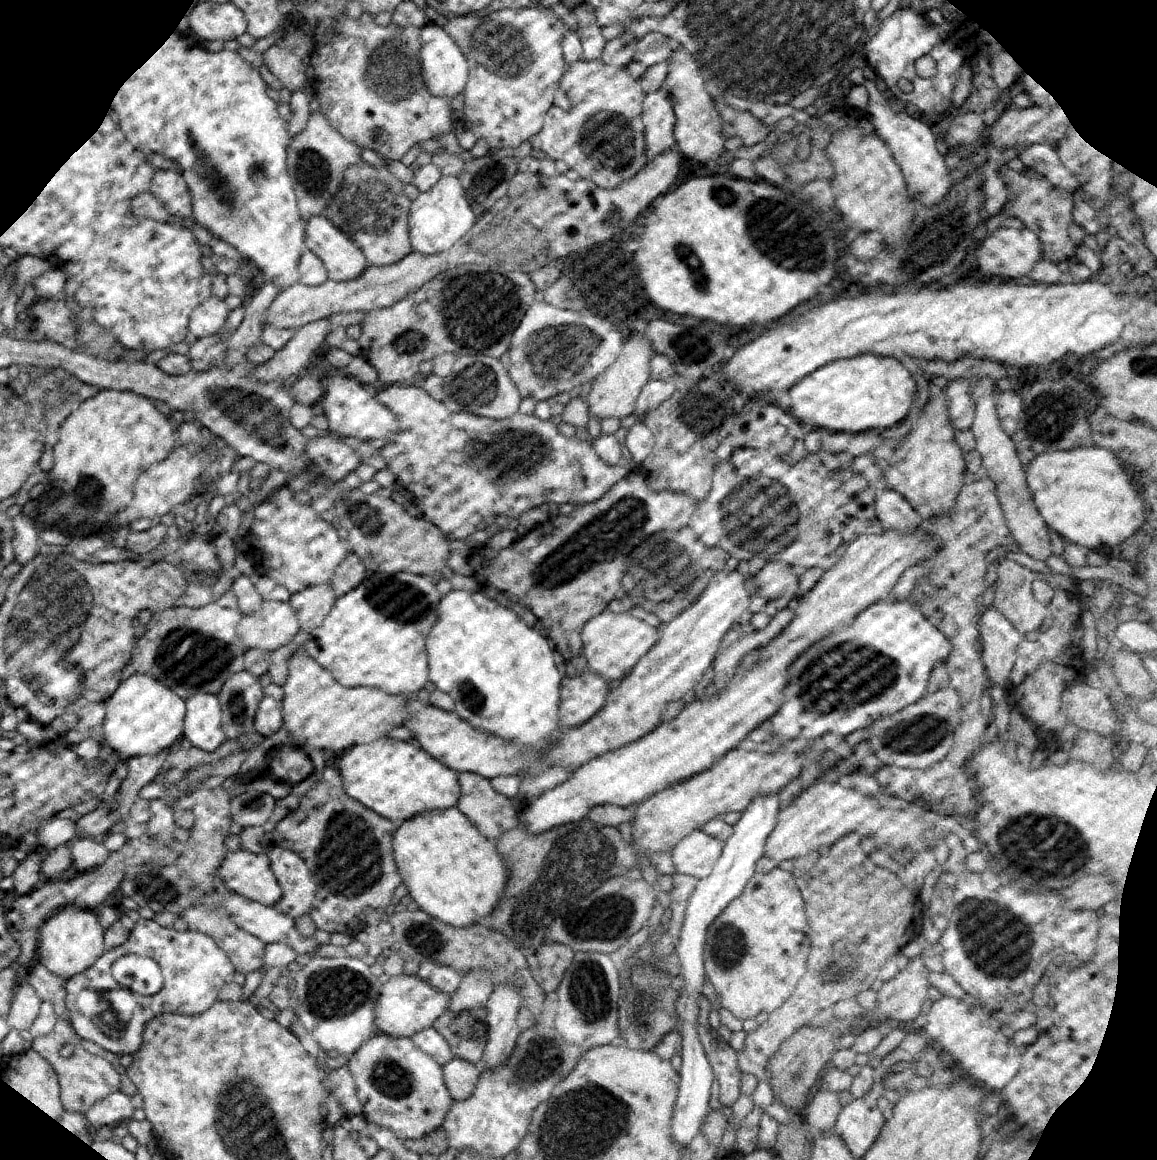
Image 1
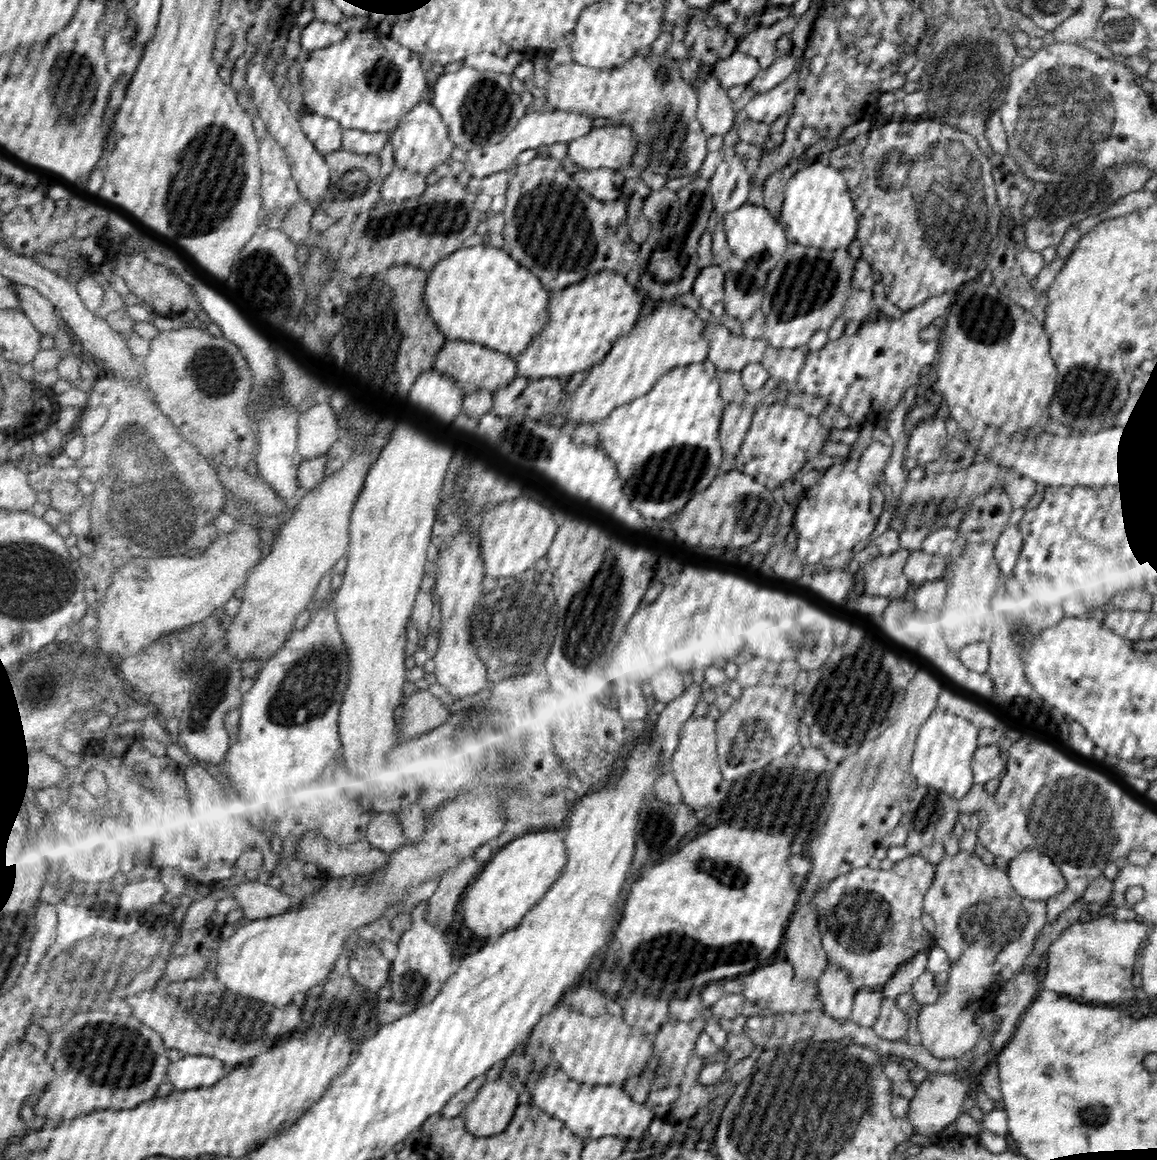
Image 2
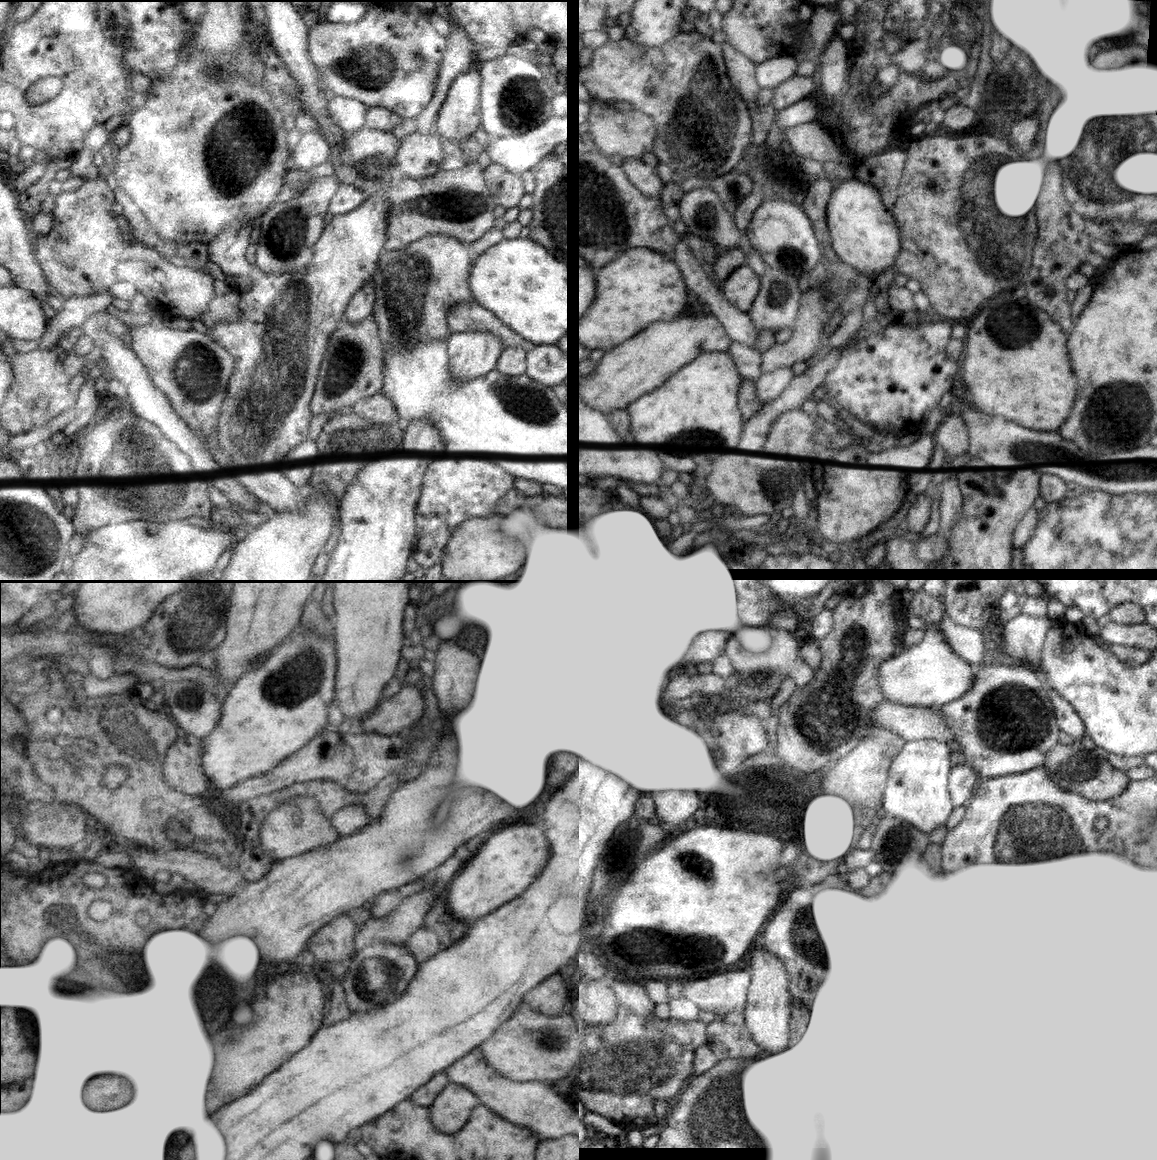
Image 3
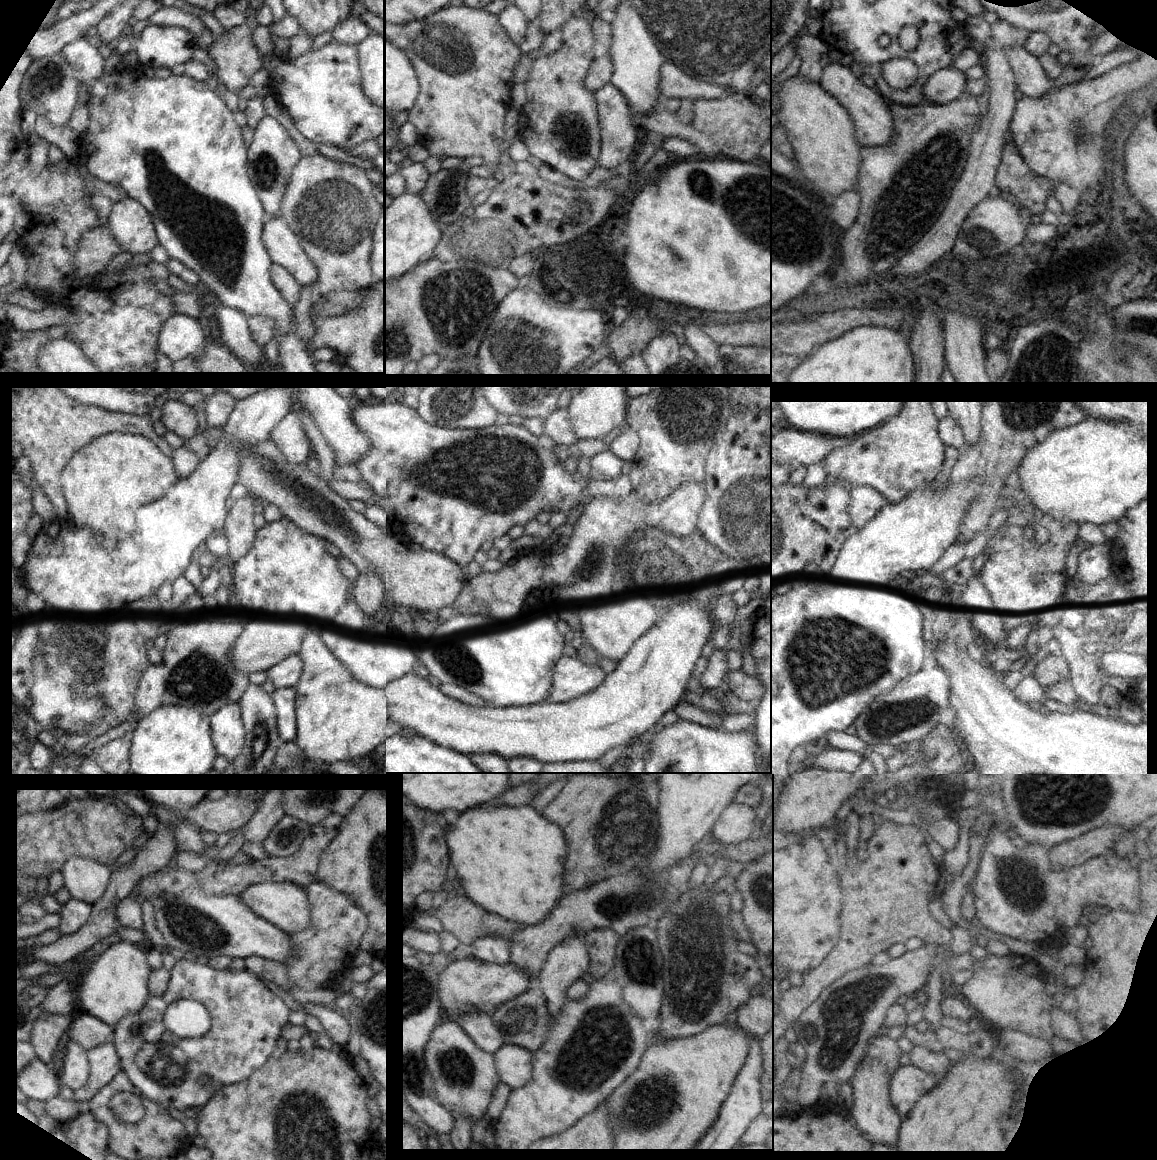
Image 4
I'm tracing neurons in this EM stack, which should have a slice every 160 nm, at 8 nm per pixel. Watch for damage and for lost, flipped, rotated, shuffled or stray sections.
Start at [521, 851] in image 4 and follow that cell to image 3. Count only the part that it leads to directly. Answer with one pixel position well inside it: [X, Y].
[520, 280]

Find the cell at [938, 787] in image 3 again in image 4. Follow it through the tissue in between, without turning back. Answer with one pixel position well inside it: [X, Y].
[405, 234]

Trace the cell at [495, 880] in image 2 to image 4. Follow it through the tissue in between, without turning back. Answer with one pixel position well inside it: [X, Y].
[869, 366]

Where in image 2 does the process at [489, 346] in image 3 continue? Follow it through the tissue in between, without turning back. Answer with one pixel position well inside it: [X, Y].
[392, 527]

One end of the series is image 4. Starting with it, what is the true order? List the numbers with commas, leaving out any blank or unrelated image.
4, 1, 2, 3

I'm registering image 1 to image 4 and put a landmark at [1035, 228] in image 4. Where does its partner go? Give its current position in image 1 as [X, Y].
[1063, 268]

